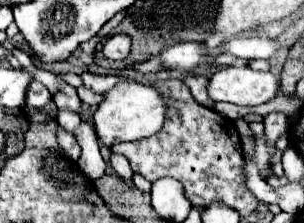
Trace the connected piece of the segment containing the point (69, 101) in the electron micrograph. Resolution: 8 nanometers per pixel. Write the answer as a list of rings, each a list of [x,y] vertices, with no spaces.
[[[58,76],[58,84],[60,84],[60,90],[52,96],[52,100],[56,102],[56,106],[80,112],[80,98],[76,94],[76,88],[70,86],[70,84],[66,84],[60,76]]]

